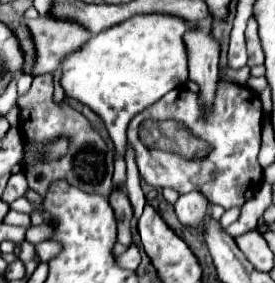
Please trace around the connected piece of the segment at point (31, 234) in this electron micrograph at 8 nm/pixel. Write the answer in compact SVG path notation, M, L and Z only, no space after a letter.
M50 224L30 226L26 232L25 240L37 245L43 241L50 240L53 236L53 227Z

